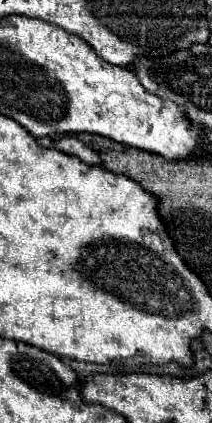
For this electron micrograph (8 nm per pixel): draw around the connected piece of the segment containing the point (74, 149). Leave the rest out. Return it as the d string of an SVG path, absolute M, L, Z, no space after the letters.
M75 137L57 139L57 141L53 141L53 147L59 149L59 151L63 151L63 153L67 153L67 155L79 157L79 159L81 159L83 163L87 163L87 165L99 165L99 163L101 163L99 157L97 157L97 153L91 151L87 145L83 145L83 143L81 143L79 139L75 139Z

